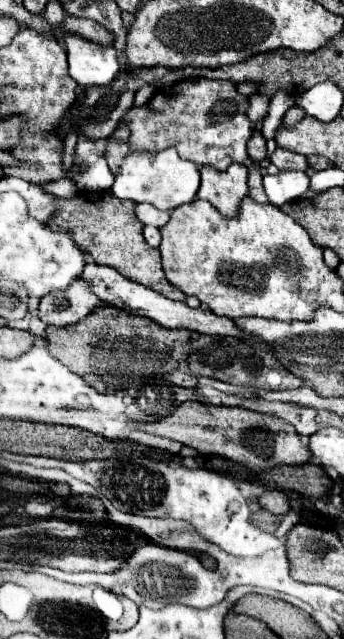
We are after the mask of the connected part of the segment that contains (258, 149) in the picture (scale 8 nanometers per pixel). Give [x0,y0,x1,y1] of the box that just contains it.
[247,131,267,163]

